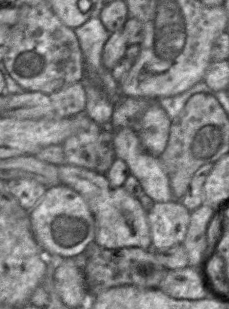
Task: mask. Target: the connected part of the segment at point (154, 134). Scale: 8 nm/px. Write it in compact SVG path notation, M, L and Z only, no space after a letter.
M153 103L140 119L138 136L145 150L151 155L160 157L165 150L171 122L159 103Z

